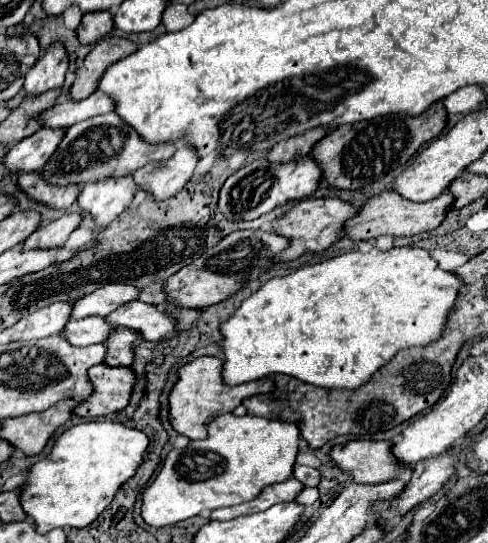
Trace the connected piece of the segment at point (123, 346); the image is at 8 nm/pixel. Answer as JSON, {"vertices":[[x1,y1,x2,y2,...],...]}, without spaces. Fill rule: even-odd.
{"vertices":[[117,328,109,334,109,338,103,342,107,346,107,354,103,358,103,364,107,366,129,366,133,360,133,346,135,342,141,342,135,332,129,332,127,328]]}

